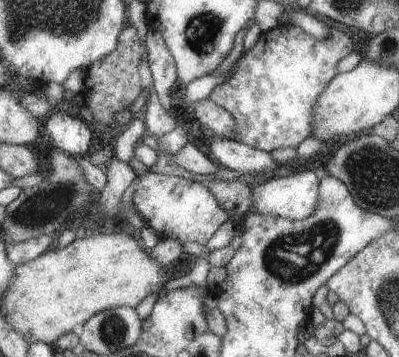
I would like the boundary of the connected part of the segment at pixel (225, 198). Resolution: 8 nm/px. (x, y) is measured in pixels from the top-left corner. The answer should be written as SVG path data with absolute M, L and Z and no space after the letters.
M211 178L207 188L217 197L218 203L235 219L243 219L250 211L252 186L238 181Z

